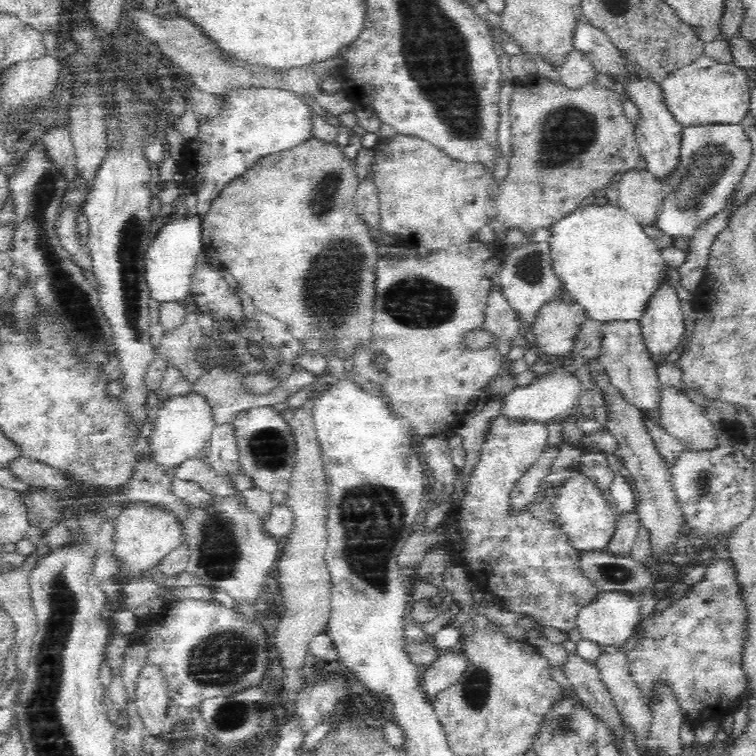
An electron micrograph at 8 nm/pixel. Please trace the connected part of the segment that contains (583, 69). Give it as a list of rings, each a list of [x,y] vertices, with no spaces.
[[[572,50],[568,54],[566,62],[562,67],[557,68],[558,75],[560,75],[560,84],[569,89],[577,89],[584,86],[587,82],[594,80],[598,75],[588,60],[586,55],[580,50]]]

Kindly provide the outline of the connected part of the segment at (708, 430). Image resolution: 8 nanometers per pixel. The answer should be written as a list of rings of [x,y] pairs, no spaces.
[[[662,385],[660,396],[660,425],[665,431],[679,441],[689,450],[714,450],[718,448],[718,435],[714,430],[714,425],[703,413],[703,407],[694,403],[687,393],[674,386]]]

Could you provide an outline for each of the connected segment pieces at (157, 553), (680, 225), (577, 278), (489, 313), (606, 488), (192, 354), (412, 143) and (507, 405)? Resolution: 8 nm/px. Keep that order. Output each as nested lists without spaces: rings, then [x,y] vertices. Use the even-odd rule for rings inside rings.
[[[130,502],[116,512],[114,530],[114,555],[120,563],[120,573],[140,575],[158,566],[164,556],[185,542],[183,524],[179,517],[166,507],[153,506],[148,502]]]
[[[704,124],[684,127],[681,132],[680,164],[663,183],[664,210],[656,227],[673,240],[691,238],[691,234],[724,205],[728,195],[738,187],[751,159],[748,136],[738,124]]]
[[[598,201],[584,208],[580,206],[566,218],[555,222],[550,232],[551,259],[556,277],[569,297],[585,310],[588,319],[601,323],[639,321],[648,308],[648,302],[667,280],[669,264],[664,261],[659,246],[646,234],[638,219],[616,203]]]
[[[491,286],[485,303],[486,320],[482,328],[496,336],[490,346],[498,348],[506,358],[511,349],[510,342],[522,331],[522,322],[498,286]]]
[[[584,452],[578,472],[594,483],[594,486],[598,487],[598,490],[602,493],[602,497],[606,499],[612,515],[618,520],[623,516],[623,513],[617,508],[613,497],[610,496],[610,486],[614,482],[616,473],[610,469],[608,459],[606,458],[607,455],[602,452]]]
[[[191,290],[190,295],[182,303],[187,307],[188,312],[184,324],[173,329],[165,329],[155,354],[160,358],[170,357],[172,363],[182,369],[184,377],[193,383],[204,372],[196,359],[203,332],[197,323],[198,312],[193,308]]]
[[[396,134],[373,148],[373,181],[379,194],[379,215],[376,229],[377,239],[381,235],[392,236],[393,246],[427,248],[434,252],[450,245],[460,246],[476,238],[478,230],[488,224],[494,212],[492,205],[492,182],[495,178],[486,166],[479,162],[464,162],[450,158],[443,150],[418,136]]]
[[[562,367],[553,368],[542,372],[530,384],[518,386],[510,394],[506,394],[500,414],[516,421],[550,423],[579,402],[580,394],[586,386],[582,373],[572,373]]]

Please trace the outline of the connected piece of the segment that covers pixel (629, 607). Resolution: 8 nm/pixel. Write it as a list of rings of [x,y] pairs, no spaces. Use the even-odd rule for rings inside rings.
[[[602,591],[588,606],[584,606],[577,619],[581,638],[602,646],[622,648],[634,634],[642,620],[640,599],[624,591]]]

